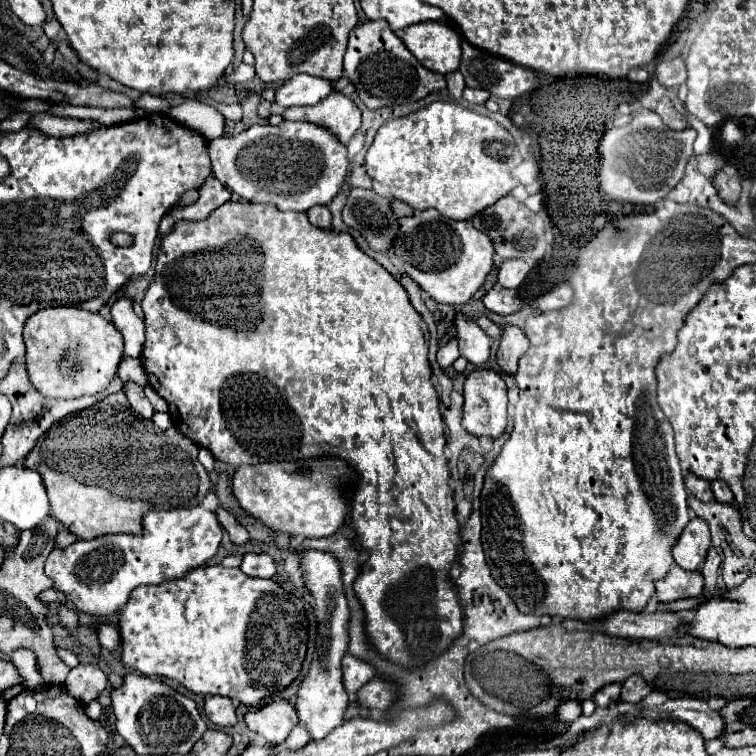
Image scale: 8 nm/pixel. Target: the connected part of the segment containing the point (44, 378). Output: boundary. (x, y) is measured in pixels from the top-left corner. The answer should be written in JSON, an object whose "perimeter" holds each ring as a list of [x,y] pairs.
{"perimeter":[[[55,306],[35,312],[25,328],[27,374],[31,384],[47,398],[79,398],[101,392],[117,372],[123,358],[123,338],[101,314],[73,306]]]}

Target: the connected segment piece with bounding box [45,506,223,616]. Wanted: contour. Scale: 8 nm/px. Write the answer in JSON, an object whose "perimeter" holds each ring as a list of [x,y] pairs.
{"perimeter":[[[201,506],[195,508],[175,508],[175,510],[159,510],[159,512],[147,512],[143,516],[143,534],[141,536],[101,536],[95,540],[79,540],[73,546],[59,550],[55,548],[53,554],[49,554],[45,562],[45,574],[53,578],[55,588],[61,590],[77,610],[97,614],[97,616],[109,616],[117,610],[121,610],[129,594],[141,586],[141,584],[161,584],[165,580],[173,580],[189,572],[191,568],[197,568],[211,560],[217,554],[219,542],[223,536],[223,528],[215,516],[215,512],[209,512]]]}

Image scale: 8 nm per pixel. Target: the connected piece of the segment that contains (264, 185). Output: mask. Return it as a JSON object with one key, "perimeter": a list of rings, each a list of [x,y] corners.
{"perimeter":[[[283,122],[279,126],[251,126],[235,136],[209,140],[213,174],[243,200],[273,204],[279,210],[307,212],[321,204],[327,206],[341,190],[349,172],[347,148],[327,132],[309,122]]]}

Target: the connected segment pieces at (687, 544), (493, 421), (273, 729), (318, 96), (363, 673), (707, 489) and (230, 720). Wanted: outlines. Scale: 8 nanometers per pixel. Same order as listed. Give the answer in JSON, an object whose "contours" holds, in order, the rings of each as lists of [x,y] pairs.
{"contours":[[[[697,516],[691,518],[685,530],[681,532],[679,540],[675,542],[675,548],[671,550],[671,556],[677,566],[685,570],[697,570],[703,564],[709,546],[711,546],[711,538],[709,538],[707,522],[699,520]]],[[[477,368],[471,372],[465,380],[463,390],[463,428],[471,432],[473,436],[485,436],[485,438],[499,438],[505,432],[507,426],[507,386],[505,380],[491,368]]],[[[273,700],[265,708],[249,710],[245,722],[251,732],[263,736],[267,742],[279,744],[299,724],[299,716],[289,700]]],[[[299,74],[275,90],[275,102],[281,108],[309,106],[329,96],[331,90],[333,90],[333,84],[329,80],[321,80],[309,74]]],[[[347,654],[343,658],[343,684],[345,684],[347,692],[357,692],[373,676],[375,676],[375,666],[367,664],[365,660],[359,660],[353,654]]],[[[687,474],[687,476],[685,476],[685,486],[687,486],[687,488],[691,490],[691,494],[693,494],[695,498],[699,498],[701,502],[709,502],[711,496],[713,496],[713,492],[711,492],[711,482],[707,482],[707,480],[703,480],[703,478],[695,476],[695,474]]],[[[207,696],[205,714],[213,724],[217,724],[221,728],[235,724],[235,706],[227,696]]]]}

